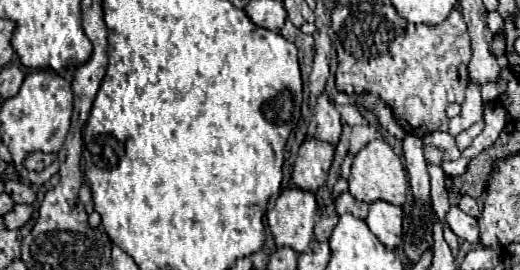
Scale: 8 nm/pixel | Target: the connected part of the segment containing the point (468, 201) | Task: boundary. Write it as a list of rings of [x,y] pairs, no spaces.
[[[462,196],[460,198],[460,202],[458,202],[458,206],[460,206],[460,210],[464,210],[468,216],[478,216],[480,214],[480,208],[478,208],[478,202],[474,200],[474,198],[470,198],[470,196]]]

